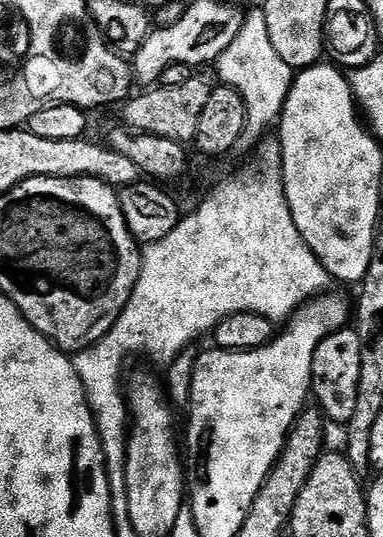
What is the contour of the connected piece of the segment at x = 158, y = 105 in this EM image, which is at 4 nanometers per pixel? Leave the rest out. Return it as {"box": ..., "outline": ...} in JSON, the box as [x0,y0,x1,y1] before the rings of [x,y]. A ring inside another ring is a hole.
{"box":[120,74,216,145],"outline":[[[196,74],[180,86],[154,86],[149,90],[142,90],[139,96],[131,95],[120,108],[122,120],[126,123],[123,125],[135,134],[172,138],[172,142],[189,145],[196,138],[200,114],[216,87],[215,81],[211,80],[202,74]]]}

